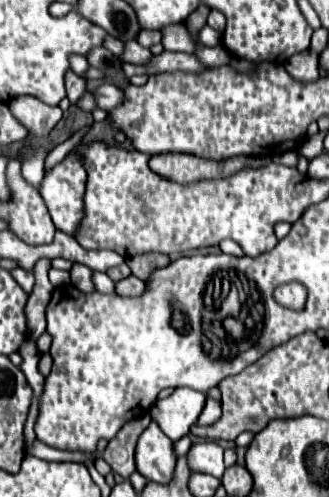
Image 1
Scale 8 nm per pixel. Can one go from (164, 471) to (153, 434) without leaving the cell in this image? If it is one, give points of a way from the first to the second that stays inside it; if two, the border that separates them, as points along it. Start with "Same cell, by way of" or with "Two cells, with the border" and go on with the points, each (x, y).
Same cell, by way of (160, 453)

